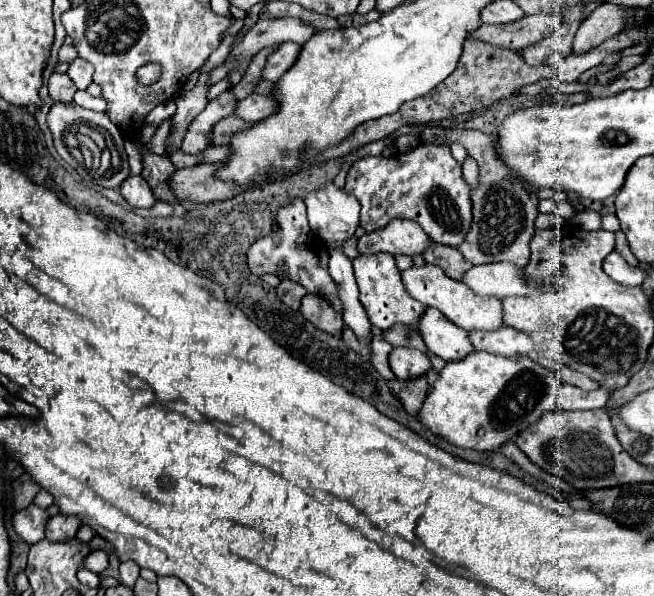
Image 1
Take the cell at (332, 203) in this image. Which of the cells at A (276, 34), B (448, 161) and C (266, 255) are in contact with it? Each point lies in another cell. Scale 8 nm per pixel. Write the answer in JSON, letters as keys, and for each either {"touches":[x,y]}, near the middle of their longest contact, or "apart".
{"A":"apart","B":{"touches":[358,203]},"C":{"touches":[310,226]}}

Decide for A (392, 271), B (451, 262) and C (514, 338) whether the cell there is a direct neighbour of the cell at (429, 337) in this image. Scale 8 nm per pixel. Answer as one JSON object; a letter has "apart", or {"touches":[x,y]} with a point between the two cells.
{"A":{"touches":[419,317]},"B":"apart","C":{"touches":[470,340]}}

